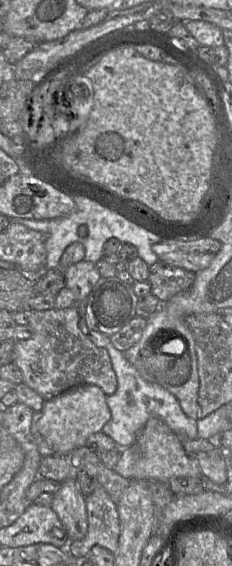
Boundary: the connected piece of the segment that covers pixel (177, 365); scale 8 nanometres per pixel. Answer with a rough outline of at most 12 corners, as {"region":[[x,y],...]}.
{"region":[[141,351],[145,368],[156,384],[181,385],[191,370],[185,352],[175,357]]}

